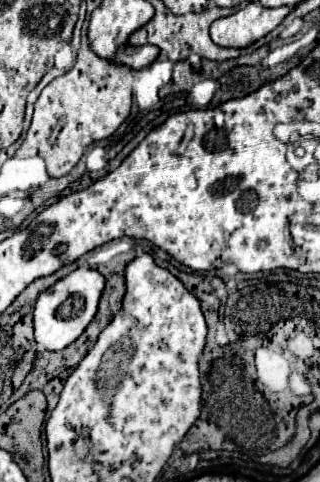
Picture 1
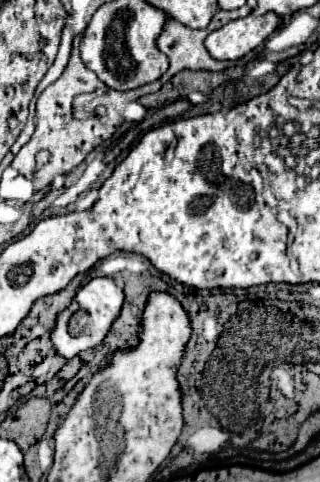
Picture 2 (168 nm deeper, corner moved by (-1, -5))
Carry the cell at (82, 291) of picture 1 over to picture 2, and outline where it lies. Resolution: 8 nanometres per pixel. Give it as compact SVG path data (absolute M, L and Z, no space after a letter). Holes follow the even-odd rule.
M92 278L88 284L84 284L72 298L70 306L66 306L56 316L56 324L50 334L50 342L56 348L56 354L64 358L74 358L78 352L98 346L104 340L106 332L110 330L112 322L116 320L122 302L124 292L112 278Z

